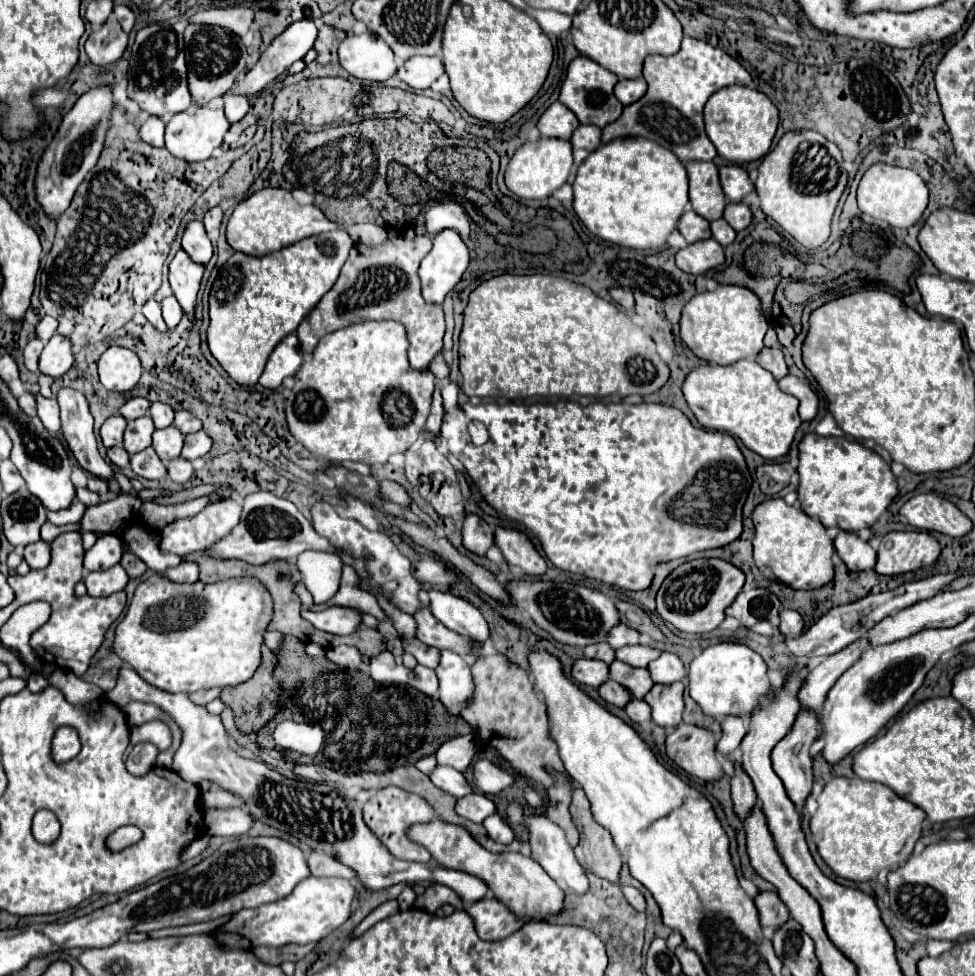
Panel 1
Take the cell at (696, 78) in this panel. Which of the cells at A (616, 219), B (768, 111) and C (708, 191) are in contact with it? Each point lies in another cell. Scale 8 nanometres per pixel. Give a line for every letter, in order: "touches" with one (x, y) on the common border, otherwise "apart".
A: touches (650, 140)
B: touches (703, 110)
C: touches (700, 159)

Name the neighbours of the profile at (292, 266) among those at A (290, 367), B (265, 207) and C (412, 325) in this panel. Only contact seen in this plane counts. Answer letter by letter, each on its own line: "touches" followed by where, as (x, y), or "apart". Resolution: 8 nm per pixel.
A: touches (271, 352)
B: touches (286, 245)
C: touches (327, 291)

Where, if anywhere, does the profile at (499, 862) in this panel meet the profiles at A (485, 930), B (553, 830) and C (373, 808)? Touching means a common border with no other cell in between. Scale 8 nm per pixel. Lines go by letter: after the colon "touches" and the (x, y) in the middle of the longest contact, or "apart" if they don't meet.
A: touches (508, 909)
B: touches (547, 873)
C: touches (421, 843)

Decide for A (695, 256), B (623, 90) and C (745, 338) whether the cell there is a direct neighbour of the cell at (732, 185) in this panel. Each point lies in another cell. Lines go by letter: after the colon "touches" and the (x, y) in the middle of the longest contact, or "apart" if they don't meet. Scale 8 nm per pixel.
A: apart
B: apart
C: apart

